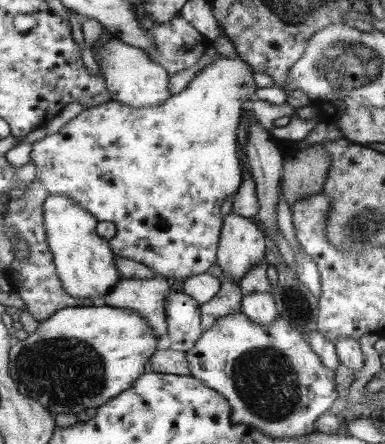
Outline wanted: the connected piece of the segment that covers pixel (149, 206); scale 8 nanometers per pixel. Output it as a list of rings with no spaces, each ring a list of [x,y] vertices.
[[[219,56],[197,72],[194,80],[184,89],[184,92],[170,95],[166,102],[160,102],[156,106],[132,108],[122,102],[111,101],[84,109],[76,118],[64,124],[58,133],[46,135],[32,144],[31,161],[36,165],[37,178],[42,181],[50,195],[66,195],[68,198],[73,198],[84,210],[90,211],[99,221],[114,222],[117,231],[108,241],[114,255],[141,262],[161,277],[188,278],[196,274],[204,274],[208,272],[210,266],[217,264],[216,252],[223,221],[220,207],[226,200],[226,196],[237,192],[243,181],[240,158],[236,151],[238,143],[236,130],[241,122],[245,103],[256,99],[255,92],[258,87],[254,83],[253,74],[253,70],[241,58],[228,59],[228,57]]]

